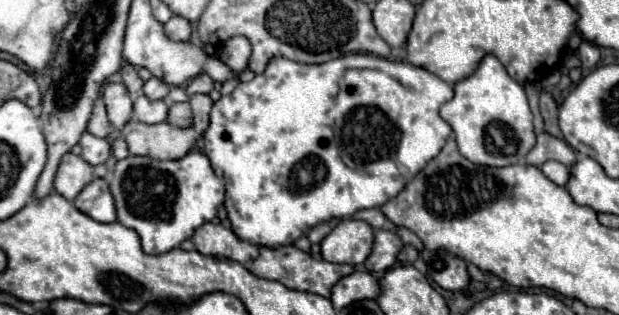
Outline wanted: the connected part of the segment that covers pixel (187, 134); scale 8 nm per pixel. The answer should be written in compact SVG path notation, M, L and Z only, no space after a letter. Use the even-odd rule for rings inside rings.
M196 94L190 98L192 108L192 124L188 128L174 128L168 122L160 122L160 124L142 124L138 120L130 120L124 128L122 128L122 136L130 148L130 154L138 154L138 156L150 156L156 160L178 160L182 156L186 156L188 152L192 152L196 148L196 142L202 138L204 130L208 128L208 118L212 109L212 100L208 94Z

